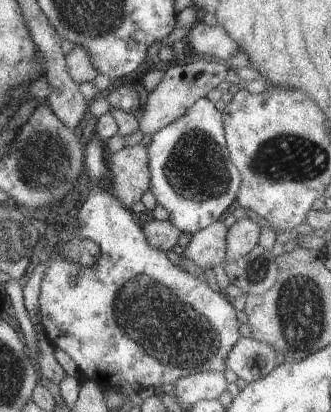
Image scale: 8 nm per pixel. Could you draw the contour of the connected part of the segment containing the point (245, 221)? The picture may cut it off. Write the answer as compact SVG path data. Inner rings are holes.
M249 218L238 219L228 230L226 235L227 257L224 263L236 260L248 254L258 245L260 225Z

